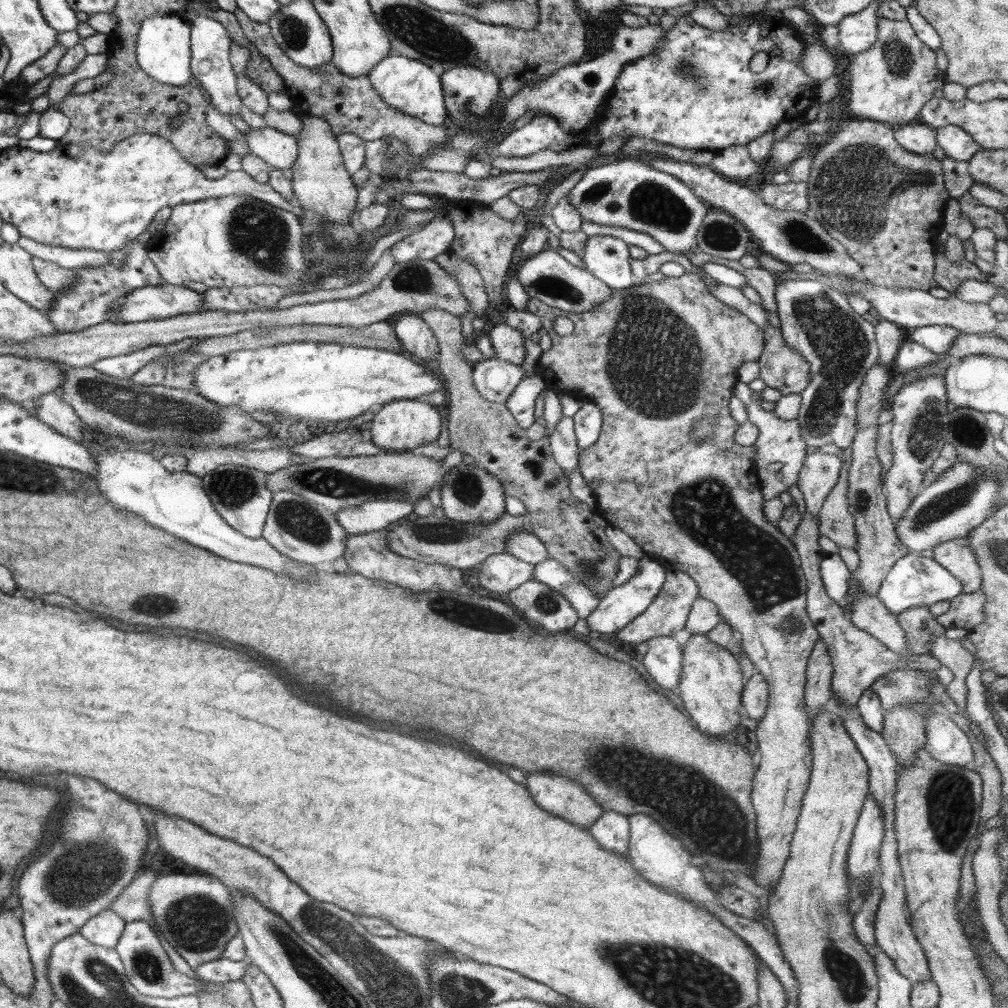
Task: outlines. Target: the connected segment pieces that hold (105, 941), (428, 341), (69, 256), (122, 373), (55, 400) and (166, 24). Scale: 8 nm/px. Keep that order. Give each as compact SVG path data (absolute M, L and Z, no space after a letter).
M108 909L87 920L79 934L96 946L115 950L126 923L119 914Z
M402 312L394 317L392 324L398 341L408 353L418 357L420 364L430 363L438 357L439 346L432 330L424 323L419 314Z
M21 236L17 242L24 250L27 250L33 257L40 260L53 262L65 269L80 269L87 266L97 266L97 264L106 264L109 261L110 254L101 250L92 249L73 249L63 246L50 246L36 242L31 238Z
M185 339L170 345L152 345L129 355L102 359L95 362L92 368L104 374L120 379L130 379L136 372L152 361L152 359L176 355L194 343L194 339Z
M50 392L38 397L39 407L37 417L52 430L71 438L78 444L85 444L82 440L84 428L80 417L72 406L60 399L60 394Z
M179 14L152 15L140 25L135 53L140 68L162 84L180 86L194 79L191 74L191 24Z

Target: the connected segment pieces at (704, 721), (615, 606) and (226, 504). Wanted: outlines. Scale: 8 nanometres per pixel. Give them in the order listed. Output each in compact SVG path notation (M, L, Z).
M692 634L683 650L679 695L695 726L705 734L725 737L739 725L744 678L737 658L725 647L708 640L707 634Z
M648 559L639 562L636 574L626 584L610 588L606 596L600 600L598 608L585 618L586 624L588 624L591 630L601 633L604 640L607 640L611 634L624 628L626 624L642 614L646 608L652 606L666 580L666 573L667 570L658 562Z
M218 466L202 477L204 492L216 512L232 527L250 538L260 538L264 530L273 493L267 487L267 473L246 466Z

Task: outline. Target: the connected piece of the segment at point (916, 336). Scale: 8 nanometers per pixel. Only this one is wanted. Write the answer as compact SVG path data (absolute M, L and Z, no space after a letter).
M935 325L918 327L908 338L916 344L924 346L932 354L947 356L956 336L960 336L960 334L962 333L956 328Z

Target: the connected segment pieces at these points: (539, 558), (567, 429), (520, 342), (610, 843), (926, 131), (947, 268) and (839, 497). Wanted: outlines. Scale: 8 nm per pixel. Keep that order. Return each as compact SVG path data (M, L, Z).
M526 530L509 534L505 552L533 565L540 564L549 557L544 543L534 533Z
M562 415L562 418L557 422L557 425L548 437L549 447L553 452L556 463L569 476L578 467L579 458L573 419Z
M504 323L494 326L485 335L492 343L496 359L520 366L526 360L524 337L522 337L520 331L514 330L514 328Z
M603 810L600 818L589 827L590 835L598 845L614 854L627 855L629 851L629 821L626 815Z
M909 124L895 128L898 144L914 154L931 154L936 148L936 130L924 124Z
M938 247L935 252L934 286L944 288L951 294L962 282L968 279L988 281L988 273L980 272L974 265L954 261L953 264L945 257L945 250Z
M852 448L843 450L845 462L842 464L842 472L834 488L828 493L818 512L819 533L822 537L828 537L832 542L844 548L854 549L857 543L854 517L848 510L848 481L847 475L852 462Z

